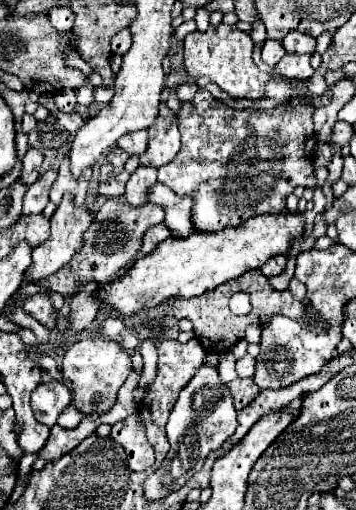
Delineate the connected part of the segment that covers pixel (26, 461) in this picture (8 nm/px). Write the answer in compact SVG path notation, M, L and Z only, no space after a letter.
M30 454L30 456L22 456L20 464L18 464L18 480L24 480L30 476L30 470L32 470L32 462L36 460L38 456L36 454Z

